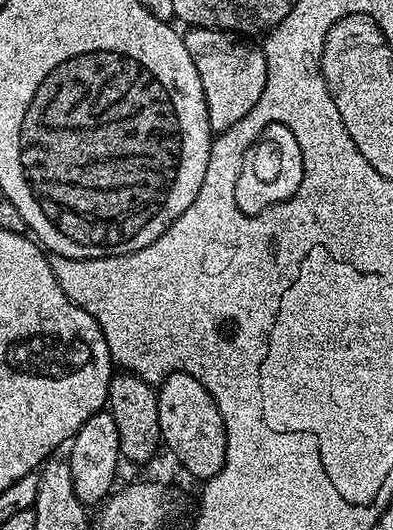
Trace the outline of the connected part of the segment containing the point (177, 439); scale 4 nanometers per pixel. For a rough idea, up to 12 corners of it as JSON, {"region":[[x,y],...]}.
{"region":[[197,379],[158,386],[161,441],[195,477],[225,467],[221,411]]}

